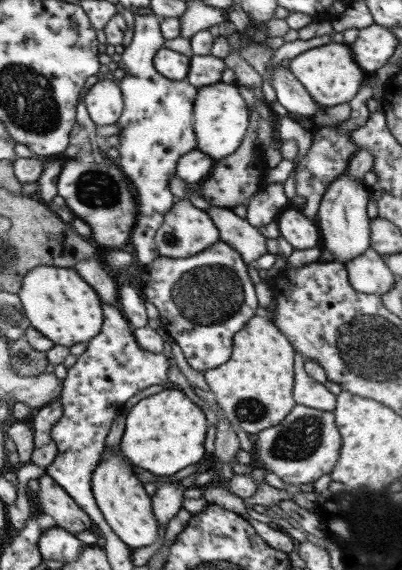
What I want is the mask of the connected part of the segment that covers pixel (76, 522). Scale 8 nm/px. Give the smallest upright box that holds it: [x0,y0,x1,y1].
[36,473,92,534]

